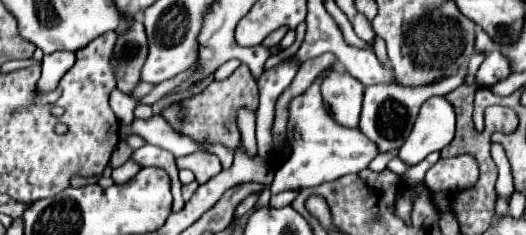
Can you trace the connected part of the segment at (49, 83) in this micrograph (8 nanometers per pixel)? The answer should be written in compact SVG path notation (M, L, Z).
M53 52L53 54L45 54L43 56L43 74L37 82L37 90L41 94L55 90L55 86L59 84L61 76L75 64L75 54L73 52Z

